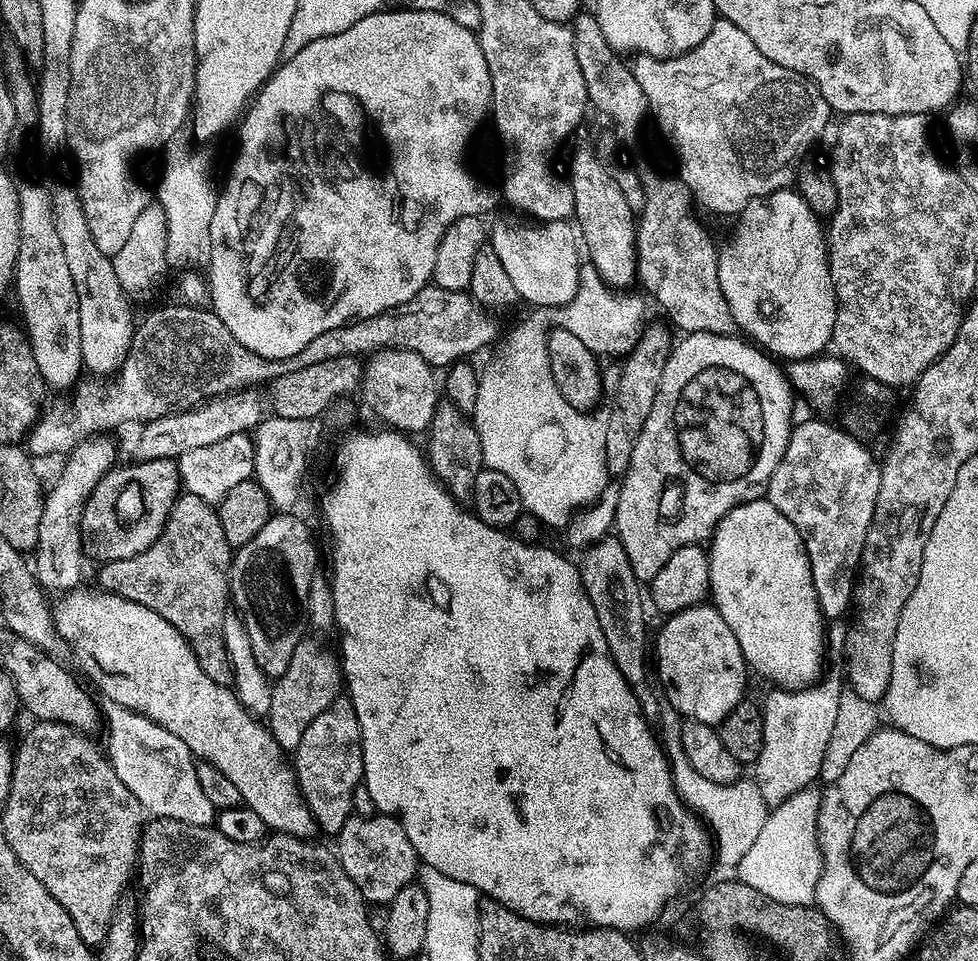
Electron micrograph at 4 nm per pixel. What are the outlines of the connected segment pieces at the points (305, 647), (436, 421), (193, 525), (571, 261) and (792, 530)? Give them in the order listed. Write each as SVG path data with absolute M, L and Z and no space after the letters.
M308 638L301 639L299 646L296 647L290 658L290 666L286 666L286 674L275 677L271 687L272 693L270 694L269 712L266 715L266 727L272 733L274 742L278 742L280 749L294 750L298 746L298 742L302 742L302 734L306 734L306 726L310 726L310 722L314 722L314 718L318 718L318 714L322 714L322 710L326 710L326 706L330 706L336 701L337 696L341 695L342 673L337 653L333 649L331 652L330 649L315 644Z
M447 398L441 399L434 410L434 418L428 427L426 439L426 459L437 485L445 488L457 502L471 501L475 490L475 478L484 468L484 459L478 430L475 429L469 413L458 410L458 406L451 404Z
M184 492L176 497L166 526L150 550L142 550L134 558L99 565L99 587L162 614L186 638L207 676L228 686L233 681L223 642L223 618L230 611L228 572L233 566L234 549L222 534L219 511L202 498Z
M512 216L498 217L492 228L490 224L490 247L494 254L498 254L498 262L502 262L502 270L506 270L510 282L514 282L517 297L537 308L561 308L571 303L580 286L582 263L578 236L573 225L568 220L525 222Z
M766 498L748 500L734 506L713 530L708 554L708 587L711 603L726 618L726 626L734 630L738 646L742 646L749 669L777 689L799 689L820 680L820 638L825 637L826 624L820 615L817 594L810 578L810 562L798 530Z

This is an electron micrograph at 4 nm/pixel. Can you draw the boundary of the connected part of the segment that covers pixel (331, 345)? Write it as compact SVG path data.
M429 286L423 288L418 294L414 294L414 298L410 298L410 302L402 302L402 306L397 308L391 308L386 310L382 314L374 314L370 318L362 318L356 320L352 324L342 326L338 330L330 330L326 334L318 334L318 338L313 338L309 344L307 344L303 350L298 350L298 354L290 354L290 358L262 358L262 354L254 354L254 350L246 350L246 346L242 346L242 342L238 342L234 338L234 334L230 334L230 330L226 330L226 326L222 322L222 318L218 318L218 314L214 314L211 310L204 306L193 306L185 304L183 302L175 302L176 304L168 304L165 308L156 308L144 321L135 325L132 341L130 342L130 350L126 354L126 358L122 362L119 372L115 373L111 378L103 384L103 379L100 378L87 378L81 379L79 383L75 385L74 391L71 393L72 400L56 400L53 402L45 403L39 420L36 421L36 425L32 427L32 431L28 433L26 437L26 451L32 458L38 458L38 456L56 456L61 454L67 454L76 447L78 438L88 438L93 434L103 433L104 428L116 428L119 424L136 424L135 426L143 426L148 423L149 420L157 420L163 416L169 416L170 414L178 414L179 412L185 412L191 408L196 408L199 404L204 403L205 400L212 400L216 396L225 396L231 392L243 392L245 390L255 389L256 384L267 385L273 380L282 378L282 374L294 374L294 370L303 370L305 366L315 366L318 362L327 362L330 358L342 358L343 356L355 356L357 358L363 357L365 354L371 354L373 352L381 352L383 348L401 348L402 350L408 350L414 354L418 354L418 358L422 358L427 364L432 365L433 369L444 370L448 365L461 359L471 357L471 352L479 350L483 344L491 342L492 338L496 334L496 324L491 320L489 313L485 309L481 308L471 295L467 291L459 292L458 290L442 290L435 286Z

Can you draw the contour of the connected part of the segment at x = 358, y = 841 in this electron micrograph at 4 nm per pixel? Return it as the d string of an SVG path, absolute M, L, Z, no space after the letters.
M392 814L353 815L335 837L334 851L342 870L350 874L354 886L358 886L365 901L372 906L386 906L394 894L402 890L402 886L413 883L418 876L418 857L414 846L410 846L406 830Z

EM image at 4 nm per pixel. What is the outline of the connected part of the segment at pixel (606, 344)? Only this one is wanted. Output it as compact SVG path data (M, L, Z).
M596 275L596 284L598 296L582 296L582 300L578 300L578 312L570 312L570 326L565 329L599 357L623 357L632 351L646 327L644 302L634 292L608 287L600 275Z

